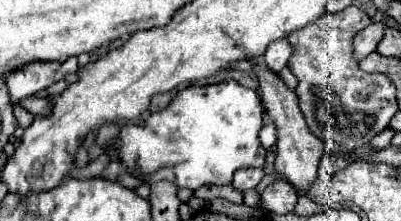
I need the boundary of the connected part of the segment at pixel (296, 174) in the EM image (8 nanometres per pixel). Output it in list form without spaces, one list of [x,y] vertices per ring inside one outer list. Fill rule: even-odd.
[[[253,61],[253,73],[259,79],[259,95],[263,101],[263,107],[267,115],[273,117],[273,123],[277,127],[277,159],[275,169],[279,175],[283,175],[295,189],[307,191],[311,183],[317,179],[317,167],[321,161],[321,155],[325,153],[325,143],[317,139],[309,129],[301,115],[301,109],[297,105],[297,95],[283,83],[283,79],[273,73],[269,67]]]

